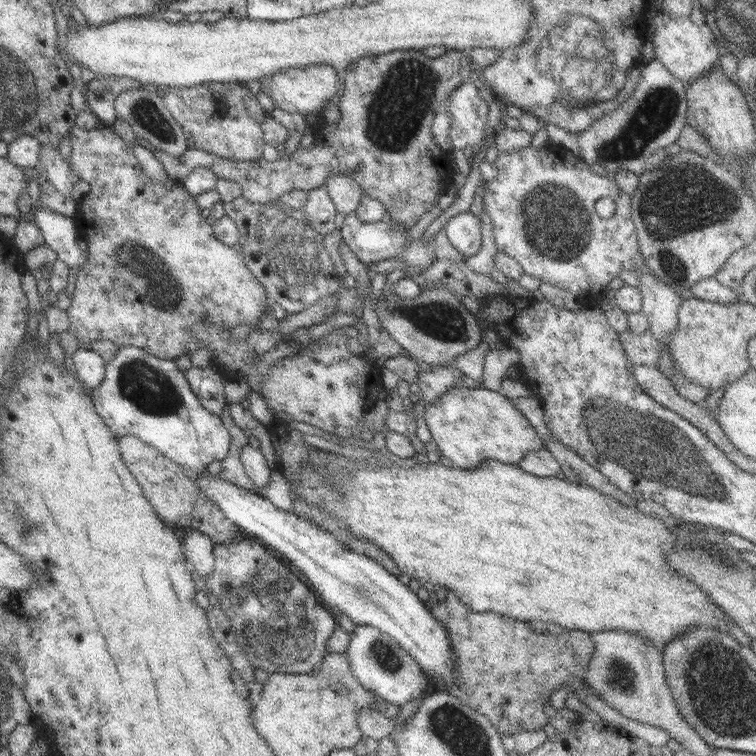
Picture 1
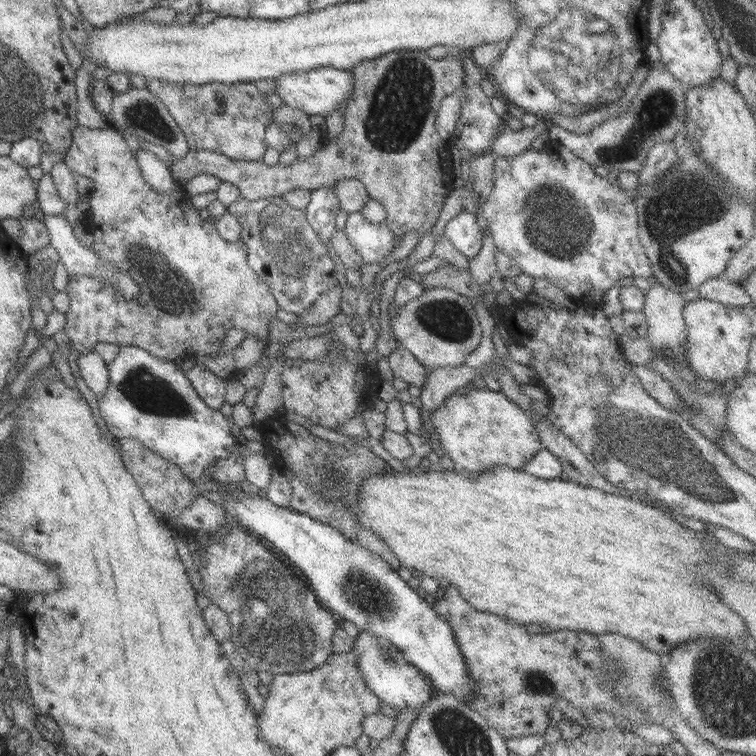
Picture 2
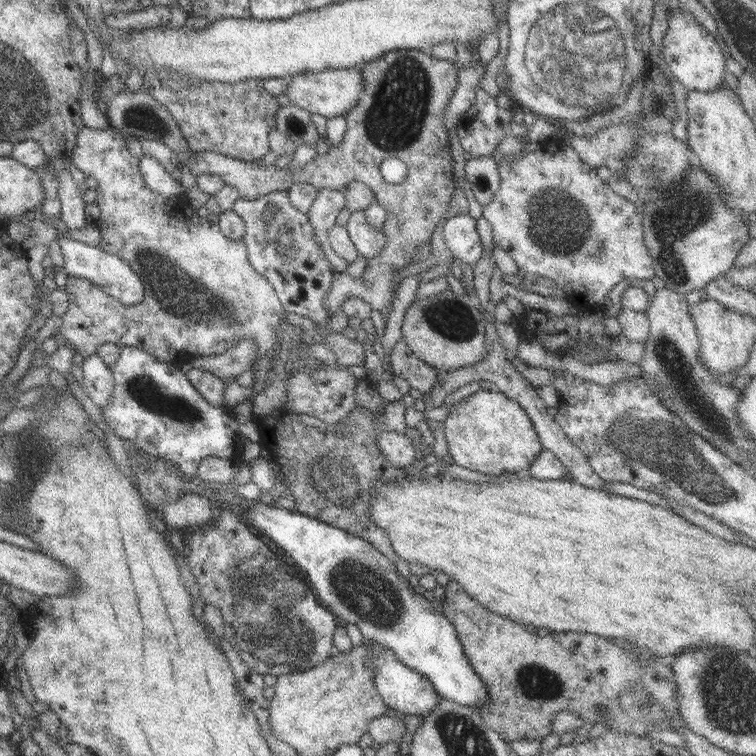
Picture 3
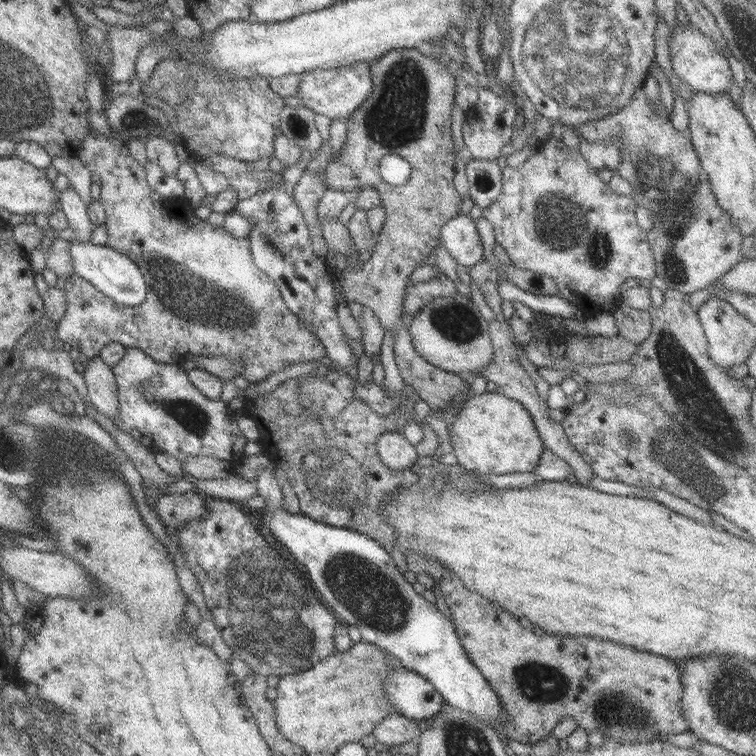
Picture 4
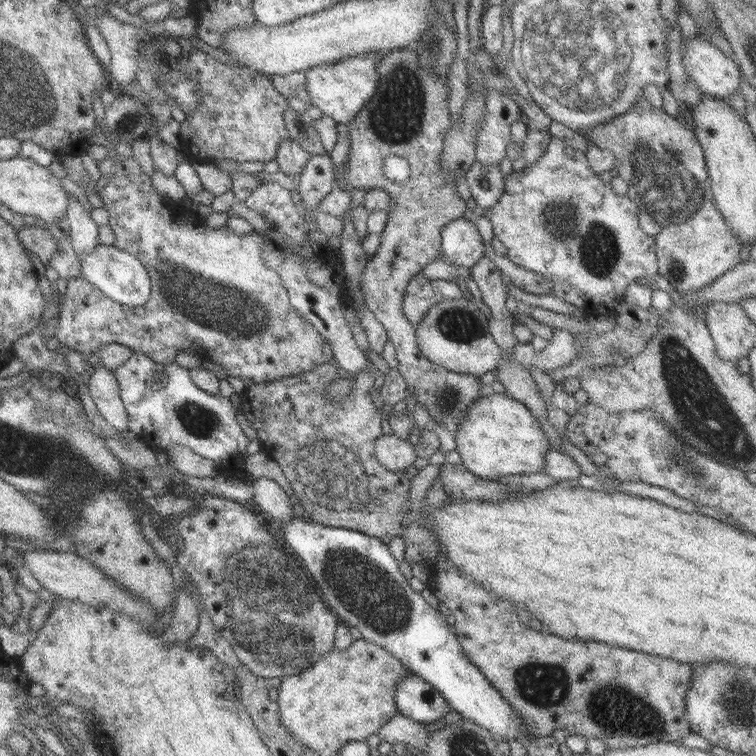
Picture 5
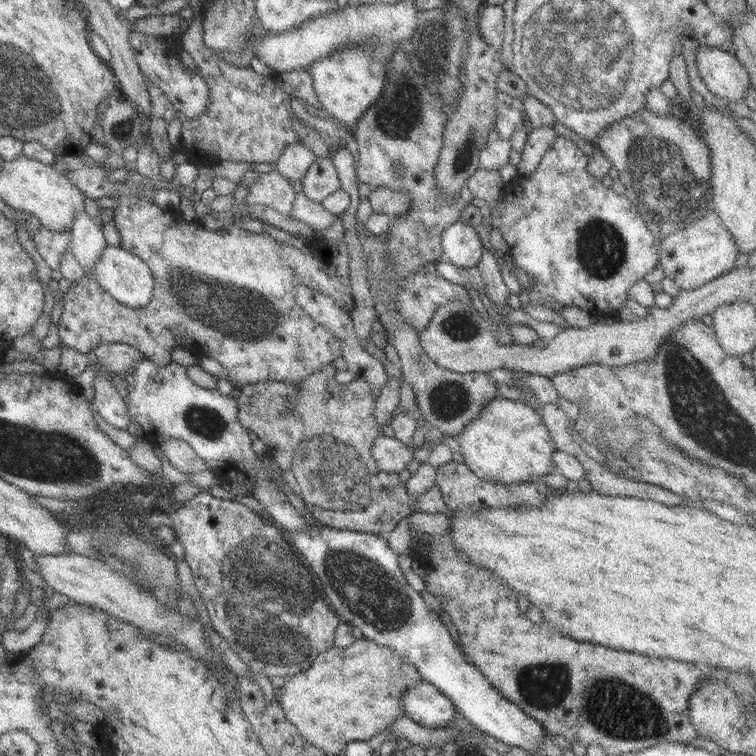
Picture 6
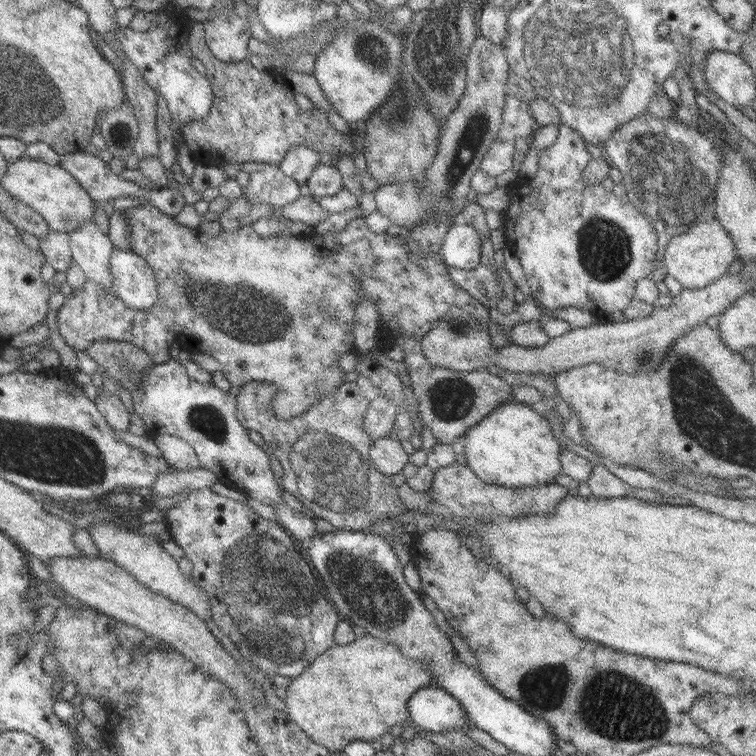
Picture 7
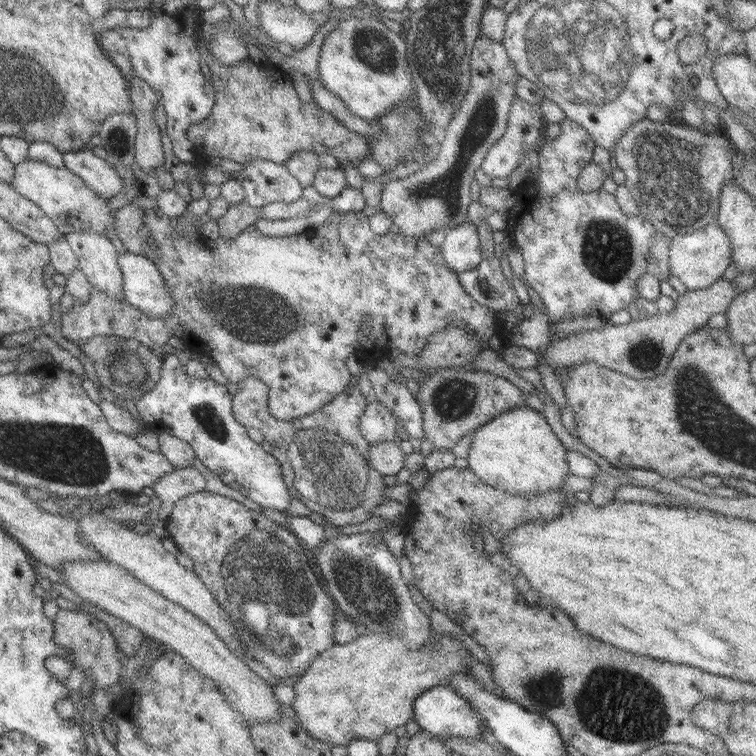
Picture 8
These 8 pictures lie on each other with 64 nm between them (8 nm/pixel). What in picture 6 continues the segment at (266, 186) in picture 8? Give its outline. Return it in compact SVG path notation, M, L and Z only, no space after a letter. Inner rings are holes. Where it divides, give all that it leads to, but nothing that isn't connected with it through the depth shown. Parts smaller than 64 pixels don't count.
M276 169L264 172L256 183L252 183L245 202L253 207L257 204L274 208L280 214L289 215L293 211L298 194Z

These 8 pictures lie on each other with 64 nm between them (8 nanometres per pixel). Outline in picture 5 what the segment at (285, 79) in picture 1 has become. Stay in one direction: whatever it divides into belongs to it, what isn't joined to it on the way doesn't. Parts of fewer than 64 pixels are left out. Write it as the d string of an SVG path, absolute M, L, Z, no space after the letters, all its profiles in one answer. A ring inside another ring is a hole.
M371 52L358 58L347 58L330 66L313 66L305 71L307 76L305 87L311 104L319 108L324 115L333 118L338 123L349 123L370 97L375 94L379 74L376 63L384 58L385 53Z

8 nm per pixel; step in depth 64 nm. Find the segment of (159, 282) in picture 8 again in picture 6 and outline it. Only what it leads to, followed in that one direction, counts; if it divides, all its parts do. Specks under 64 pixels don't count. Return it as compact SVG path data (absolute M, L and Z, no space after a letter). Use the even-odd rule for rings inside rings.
M106 245L100 258L95 262L93 276L102 290L121 302L124 308L129 309L129 311L146 306L152 298L155 280L150 267L139 256L133 255L120 246Z

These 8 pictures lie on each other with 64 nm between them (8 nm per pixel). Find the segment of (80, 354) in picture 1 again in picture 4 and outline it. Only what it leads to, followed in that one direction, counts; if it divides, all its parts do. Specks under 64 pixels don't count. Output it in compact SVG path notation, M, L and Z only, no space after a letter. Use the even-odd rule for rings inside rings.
M95 356L85 361L83 374L90 404L110 420L118 420L120 403L118 403L115 375L110 366L106 365L99 356Z

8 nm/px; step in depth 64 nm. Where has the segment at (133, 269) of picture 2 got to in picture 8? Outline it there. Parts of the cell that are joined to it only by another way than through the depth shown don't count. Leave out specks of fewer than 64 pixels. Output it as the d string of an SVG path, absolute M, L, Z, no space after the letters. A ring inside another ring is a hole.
M146 209L143 216L147 234L151 236L153 242L153 249L148 247L143 254L148 260L156 264L158 272L162 275L165 281L165 290L171 296L172 313L162 315L159 317L151 317L146 313L130 310L125 307L122 301L108 298L102 291L92 287L88 300L84 302L74 301L71 309L64 311L61 314L61 327L62 337L66 338L69 343L74 345L82 345L88 343L90 338L96 336L118 336L122 338L136 338L136 341L144 344L156 356L164 360L165 355L169 353L168 341L172 337L178 337L180 341L187 347L187 354L192 355L198 352L206 354L215 358L218 363L217 368L226 376L230 383L242 383L248 377L256 377L264 382L269 387L269 412L280 421L292 421L294 419L301 419L302 417L324 408L328 402L336 399L336 396L350 385L352 376L346 367L346 360L349 356L354 356L360 350L360 338L363 338L363 332L360 331L360 322L364 320L364 316L370 316L369 325L372 330L369 330L369 338L374 343L374 348L380 348L380 354L392 352L394 348L398 348L402 354L416 354L420 355L428 338L432 338L435 332L442 332L450 325L460 325L466 329L466 332L471 332L480 340L480 349L486 350L489 347L489 341L496 335L504 341L504 348L511 345L511 329L506 322L504 326L501 324L503 320L498 320L495 316L494 309L482 306L476 302L463 287L463 284L458 280L458 275L454 272L444 260L440 247L436 247L428 242L426 238L416 238L402 235L397 230L393 230L383 235L376 234L369 225L369 217L362 211L348 212L343 218L341 223L334 223L330 226L320 226L314 230L308 230L304 233L290 236L266 236L262 234L255 225L248 226L241 230L235 237L218 237L212 239L212 248L210 244L204 244L200 238L192 238L184 231L180 225L172 228L172 218L166 216L158 209Z

